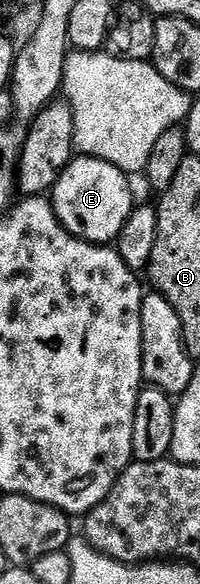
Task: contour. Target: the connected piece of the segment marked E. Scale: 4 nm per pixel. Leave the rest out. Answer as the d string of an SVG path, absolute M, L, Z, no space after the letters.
M108 161L88 163L85 169L79 169L76 165L68 165L50 190L52 208L55 209L61 223L75 237L81 237L83 241L90 241L93 245L115 242L134 208L132 189L128 186L129 174Z

